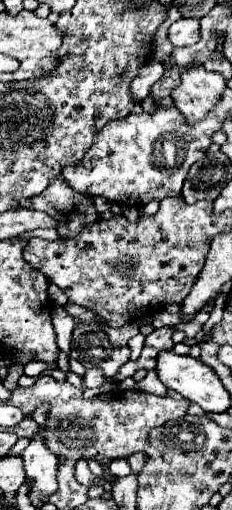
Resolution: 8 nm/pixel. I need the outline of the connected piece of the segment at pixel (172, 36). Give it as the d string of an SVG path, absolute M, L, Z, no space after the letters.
M178 20L168 28L168 40L172 46L190 46L200 40L198 20Z

